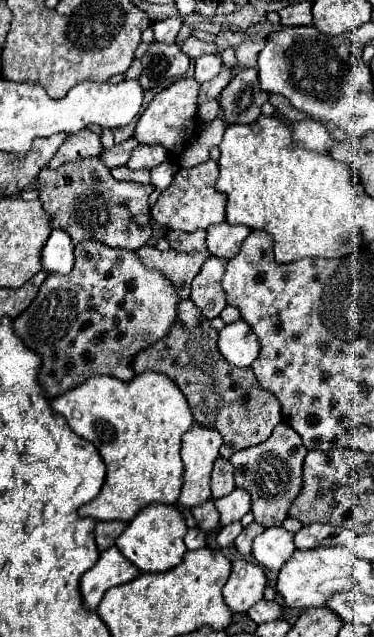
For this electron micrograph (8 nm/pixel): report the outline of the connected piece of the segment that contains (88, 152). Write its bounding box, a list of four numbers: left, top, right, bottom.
[49,129,101,169]

